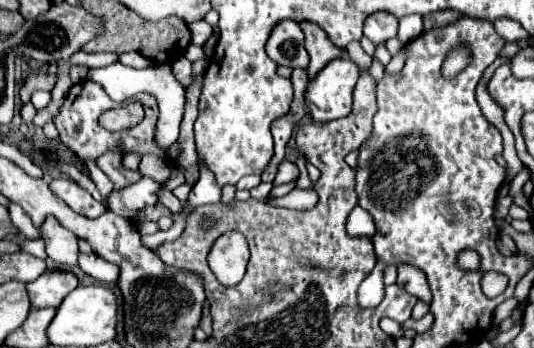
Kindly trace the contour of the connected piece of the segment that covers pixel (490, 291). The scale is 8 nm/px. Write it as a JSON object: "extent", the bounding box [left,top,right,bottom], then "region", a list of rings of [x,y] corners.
{"extent":[481,271,508,298],"region":[[[493,271],[484,273],[481,280],[482,291],[488,298],[494,298],[502,294],[507,285],[508,278]]]}

